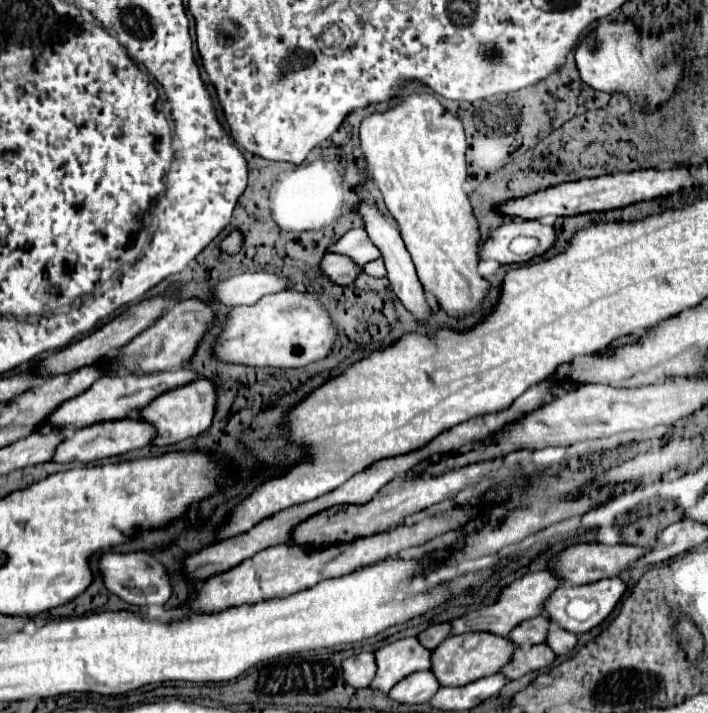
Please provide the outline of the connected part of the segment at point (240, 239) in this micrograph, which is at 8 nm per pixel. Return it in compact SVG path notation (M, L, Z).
M234 228L226 238L222 238L220 250L226 252L226 254L238 254L242 244L244 244L244 234L238 228Z

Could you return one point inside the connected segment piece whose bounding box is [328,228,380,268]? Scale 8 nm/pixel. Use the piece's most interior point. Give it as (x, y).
(355, 244)

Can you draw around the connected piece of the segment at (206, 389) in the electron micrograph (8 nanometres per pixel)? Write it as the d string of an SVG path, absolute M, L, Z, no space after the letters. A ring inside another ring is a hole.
M196 378L188 384L174 386L166 392L162 392L158 398L154 398L150 404L138 408L138 416L144 422L150 422L156 428L154 436L154 446L168 446L182 442L186 438L194 438L200 432L204 432L214 418L214 404L216 404L216 392L214 384L206 378Z

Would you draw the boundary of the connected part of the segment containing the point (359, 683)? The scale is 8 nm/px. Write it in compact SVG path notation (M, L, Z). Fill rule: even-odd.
M360 652L342 662L342 672L346 678L346 684L354 688L366 688L374 674L376 674L376 662L372 652Z

